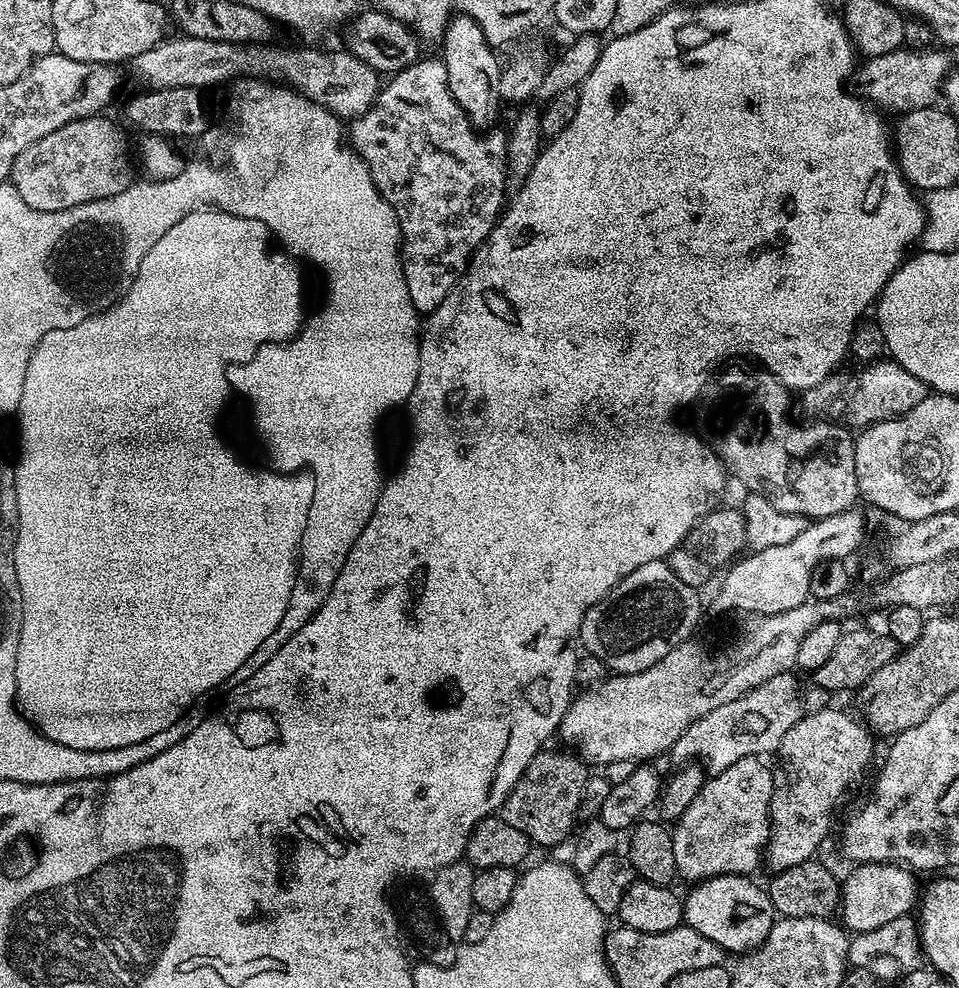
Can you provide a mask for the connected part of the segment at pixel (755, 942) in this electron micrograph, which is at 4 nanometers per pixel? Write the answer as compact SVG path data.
M726 874L693 883L688 896L683 897L684 924L710 938L710 942L728 954L743 954L757 948L772 929L774 913L767 891L761 885L759 888L752 879L751 875Z

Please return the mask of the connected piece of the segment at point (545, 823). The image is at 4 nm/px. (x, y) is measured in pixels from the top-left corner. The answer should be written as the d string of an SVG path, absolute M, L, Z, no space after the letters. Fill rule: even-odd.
M542 750L528 764L527 770L518 778L518 782L505 798L499 815L510 826L522 830L528 835L533 845L549 850L554 845L567 839L572 832L572 823L577 823L582 790L590 775L585 761L571 751L548 752Z

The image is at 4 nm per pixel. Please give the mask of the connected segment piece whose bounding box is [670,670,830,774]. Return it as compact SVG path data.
M792 670L778 674L762 682L762 686L751 688L746 695L734 698L734 702L726 702L726 706L718 706L718 710L710 710L698 718L698 722L691 724L682 738L674 742L670 753L673 765L684 766L693 758L699 758L707 771L715 774L747 756L764 758L767 752L775 753L790 729L798 726L802 718L825 707L830 700L829 693L815 682L807 684L795 675L797 673Z

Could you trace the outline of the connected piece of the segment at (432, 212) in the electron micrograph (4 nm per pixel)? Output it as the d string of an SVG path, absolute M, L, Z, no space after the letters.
M421 58L409 68L404 68L401 72L395 73L389 80L392 81L389 84L387 81L381 87L380 95L376 97L376 103L371 108L367 108L361 116L357 116L351 121L350 136L352 132L352 140L350 139L350 144L366 162L374 186L379 190L381 198L396 212L396 217L400 223L404 281L410 302L414 302L417 312L430 314L444 301L446 294L450 294L450 290L460 281L461 276L468 271L468 261L472 259L476 249L487 241L488 235L492 233L492 227L496 224L502 209L505 207L504 183L508 184L510 180L507 164L508 137L503 131L500 133L496 132L497 130L488 130L483 134L478 134L477 129L472 127L472 121L464 113L462 106L458 106L458 102L450 94L443 59L427 60L427 58Z

